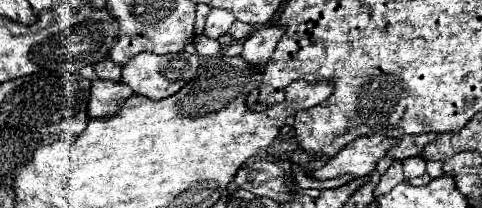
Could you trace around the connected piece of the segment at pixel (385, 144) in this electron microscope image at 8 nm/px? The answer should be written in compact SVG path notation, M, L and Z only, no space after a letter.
M372 135L360 137L348 143L338 155L334 155L322 169L314 171L316 179L334 179L342 175L366 177L374 171L376 163L398 143L398 137Z

